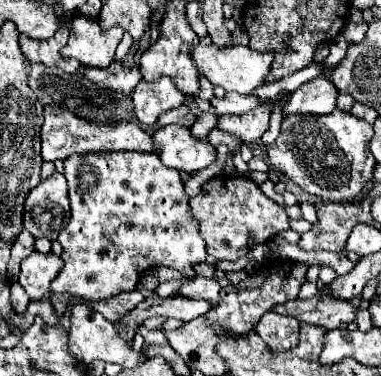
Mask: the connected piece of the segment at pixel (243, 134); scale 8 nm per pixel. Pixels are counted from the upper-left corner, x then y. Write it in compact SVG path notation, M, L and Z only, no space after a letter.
M257 107L257 111L249 111L243 115L225 115L225 117L219 117L217 129L251 145L257 139L261 139L261 135L269 127L269 115L271 111L265 107Z

